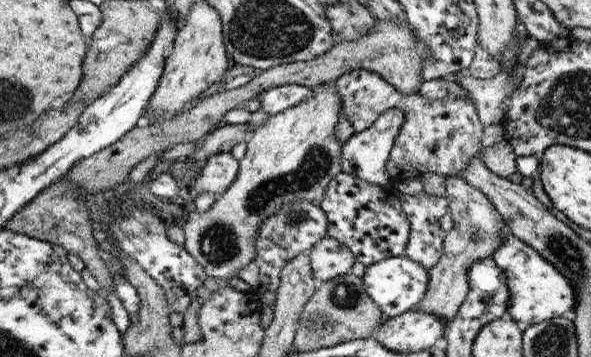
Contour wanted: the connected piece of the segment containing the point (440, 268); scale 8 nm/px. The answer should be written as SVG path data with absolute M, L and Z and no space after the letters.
M458 176L448 177L445 183L446 199L449 201L449 212L453 216L455 225L450 231L445 232L442 256L429 270L428 288L425 292L425 297L418 302L413 310L432 312L436 316L441 316L443 320L447 320L449 328L449 322L457 315L458 309L462 306L469 291L469 282L467 279L469 266L475 260L490 257L494 252L494 249L498 248L501 240L506 235L510 235L510 232L506 229L502 215L496 210L496 207L494 207L494 204L488 200L486 195L482 195L480 191L469 186L463 178Z

